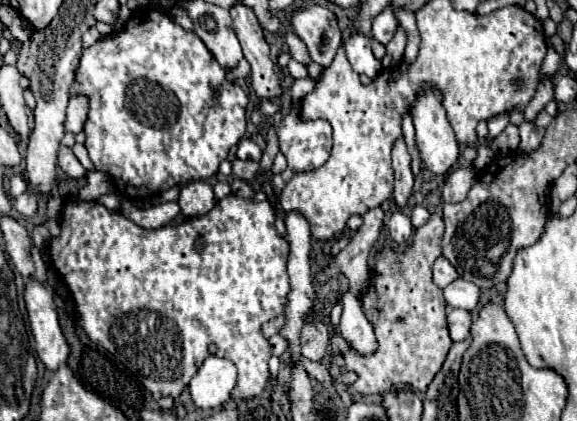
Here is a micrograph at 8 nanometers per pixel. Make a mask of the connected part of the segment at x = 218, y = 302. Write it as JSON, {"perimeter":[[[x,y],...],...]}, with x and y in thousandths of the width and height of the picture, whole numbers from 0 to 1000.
{"perimeter":[[[400,458],[386,473],[380,473],[376,487],[355,515],[324,520],[314,534],[286,534],[279,544],[262,544],[262,549],[244,544],[231,525],[217,520],[210,506],[182,496],[168,477],[116,477],[106,511],[109,511],[106,515],[106,563],[88,568],[85,601],[88,601],[88,615],[99,634],[99,644],[109,653],[109,663],[113,663],[113,672],[116,672],[123,701],[127,701],[127,715],[130,715],[133,739],[137,739],[140,777],[147,781],[147,791],[154,796],[154,805],[165,819],[175,819],[199,853],[206,853],[244,905],[244,914],[265,938],[265,948],[279,948],[279,943],[307,948],[324,924],[331,895],[341,886],[352,853],[359,853],[362,843],[400,853],[411,867],[412,891],[411,910],[402,929],[404,945],[430,950],[456,933],[456,924],[466,905],[463,857],[470,848],[470,819],[459,805],[459,796],[452,791],[452,772],[494,743],[497,701],[504,691],[501,653],[497,653],[497,639],[494,639],[497,615],[501,615],[501,577],[477,544],[477,501],[473,501],[473,487],[466,477],[442,482],[438,473],[421,473],[421,468],[411,468],[411,463]]]}

